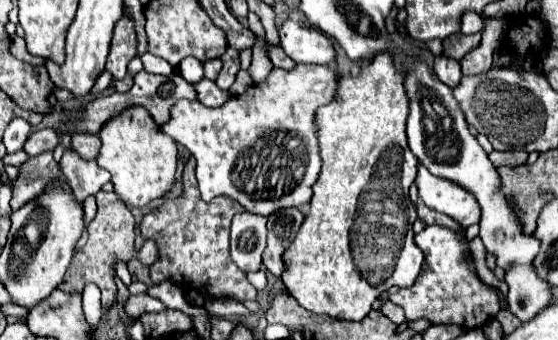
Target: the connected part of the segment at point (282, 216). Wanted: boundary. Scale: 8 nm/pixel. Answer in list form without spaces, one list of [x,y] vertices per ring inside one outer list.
[[[295,207],[279,209],[271,215],[267,215],[269,233],[267,233],[267,247],[263,253],[263,265],[267,271],[271,271],[277,277],[279,277],[281,269],[285,269],[281,263],[281,255],[289,247],[289,243],[295,239],[303,219],[305,219],[305,215]]]

